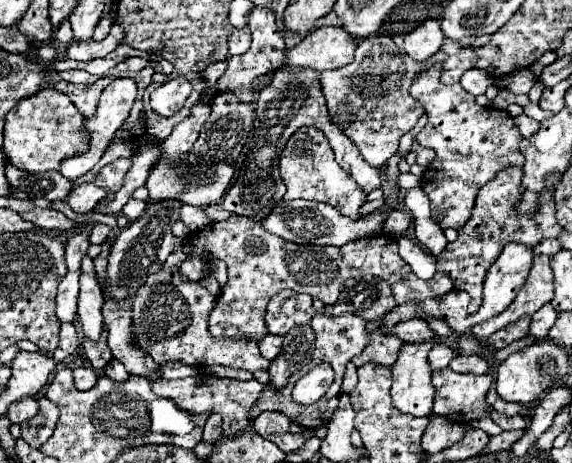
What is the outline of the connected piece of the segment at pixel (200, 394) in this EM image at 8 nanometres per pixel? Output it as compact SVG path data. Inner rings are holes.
M197 375L197 377L187 377L187 379L157 379L151 383L153 393L157 397L171 399L179 409L189 411L189 413L219 413L223 417L223 437L237 435L245 431L251 421L249 421L249 411L259 399L263 385L259 381L239 381L239 379L219 379L213 375Z

